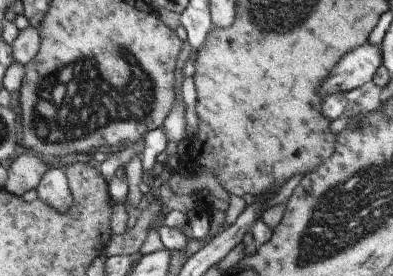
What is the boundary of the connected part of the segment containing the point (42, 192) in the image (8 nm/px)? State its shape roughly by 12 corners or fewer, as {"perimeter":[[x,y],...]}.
{"perimeter":[[57,165],[36,185],[41,202],[67,215],[74,204],[65,174]]}

